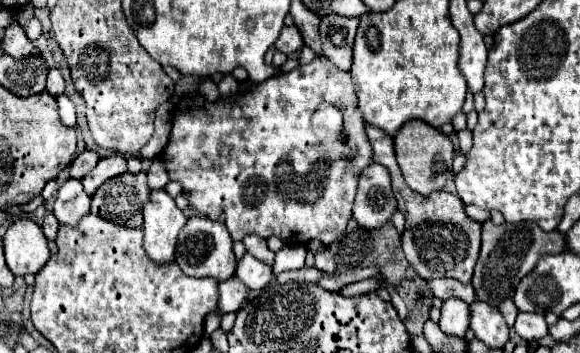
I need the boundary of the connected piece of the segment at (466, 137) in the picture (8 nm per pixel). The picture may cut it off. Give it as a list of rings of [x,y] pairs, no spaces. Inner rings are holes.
[[[464,128],[464,130],[456,132],[456,136],[458,136],[458,150],[462,154],[468,154],[472,148],[472,132],[468,128]]]

